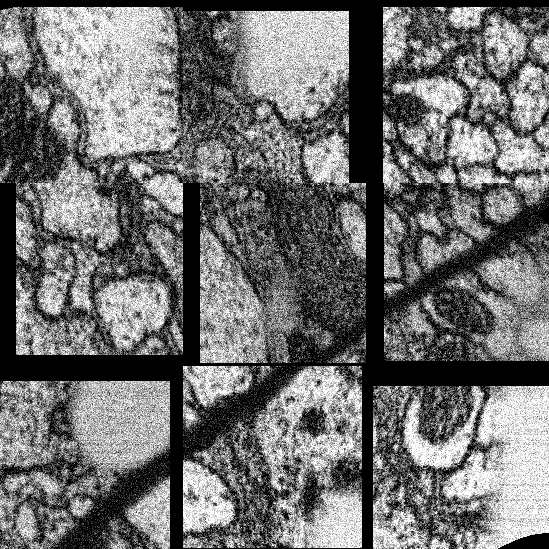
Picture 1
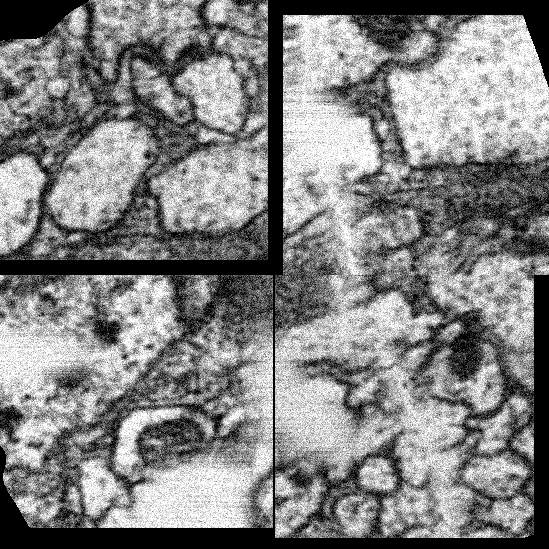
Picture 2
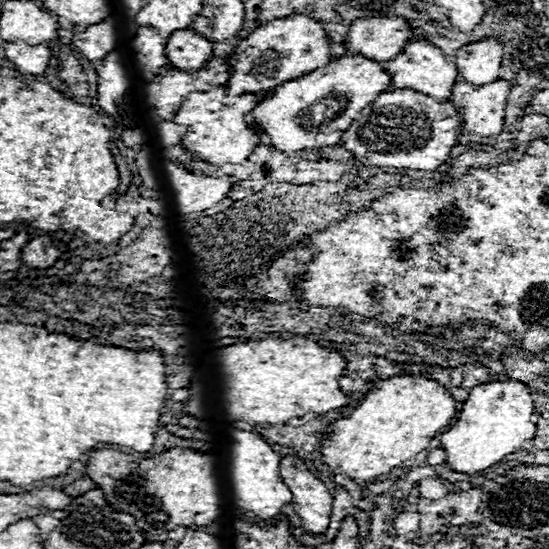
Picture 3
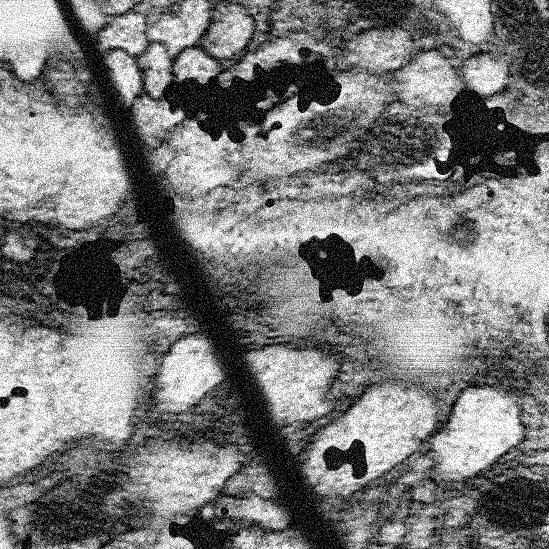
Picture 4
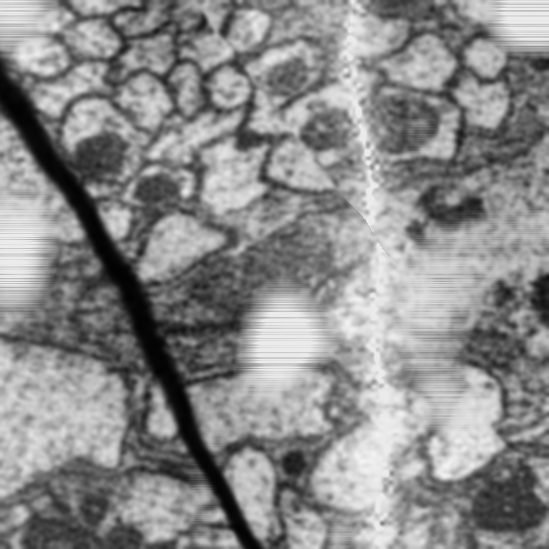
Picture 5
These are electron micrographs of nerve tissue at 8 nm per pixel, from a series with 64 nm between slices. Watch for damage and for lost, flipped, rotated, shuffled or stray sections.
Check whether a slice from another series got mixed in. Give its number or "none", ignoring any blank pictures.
none

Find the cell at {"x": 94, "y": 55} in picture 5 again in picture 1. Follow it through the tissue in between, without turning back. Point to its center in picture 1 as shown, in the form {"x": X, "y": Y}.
{"x": 529, "y": 90}

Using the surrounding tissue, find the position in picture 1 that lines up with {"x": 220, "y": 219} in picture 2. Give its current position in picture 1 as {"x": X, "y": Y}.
{"x": 253, "y": 325}

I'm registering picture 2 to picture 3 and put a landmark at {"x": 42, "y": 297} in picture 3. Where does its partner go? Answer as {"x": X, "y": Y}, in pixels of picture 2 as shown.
{"x": 519, "y": 189}

